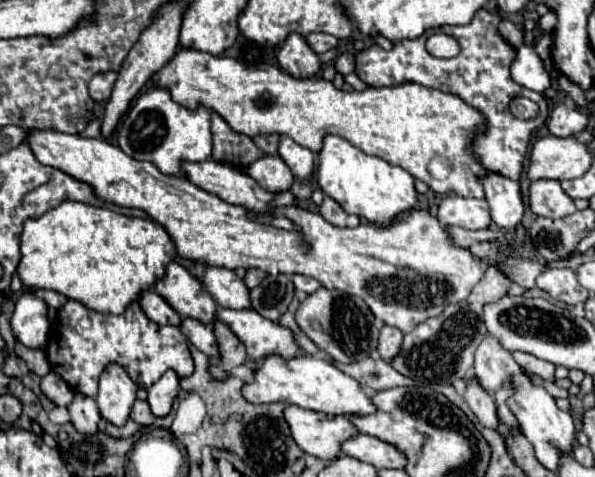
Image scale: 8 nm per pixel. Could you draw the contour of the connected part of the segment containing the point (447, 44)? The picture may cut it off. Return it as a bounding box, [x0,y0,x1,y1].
[426,33,460,59]

